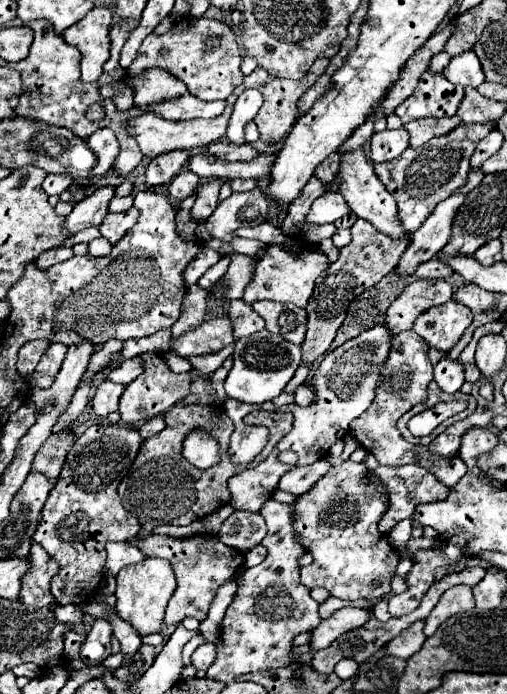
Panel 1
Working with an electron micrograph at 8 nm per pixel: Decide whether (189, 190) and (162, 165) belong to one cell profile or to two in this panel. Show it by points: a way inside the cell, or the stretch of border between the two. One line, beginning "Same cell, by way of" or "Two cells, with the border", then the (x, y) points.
Two cells, with the border (167, 187), (173, 181), (173, 178), (175, 178), (177, 174), (180, 174), (185, 169)

